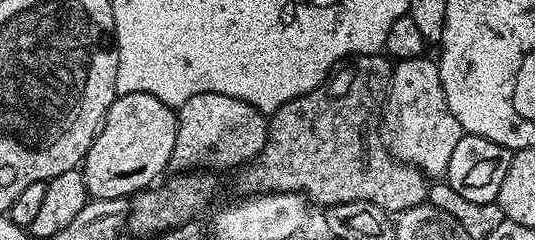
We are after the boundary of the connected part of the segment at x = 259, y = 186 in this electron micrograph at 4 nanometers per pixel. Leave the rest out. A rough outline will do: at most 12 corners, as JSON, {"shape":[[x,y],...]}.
{"shape":[[356,55],[274,108],[238,194],[427,202],[379,136],[392,70]]}

